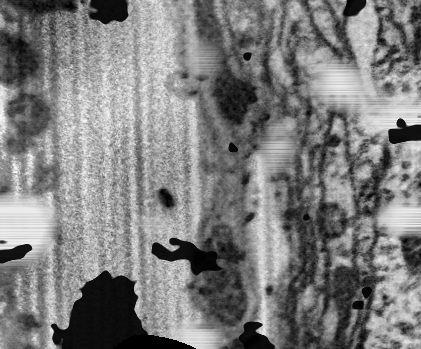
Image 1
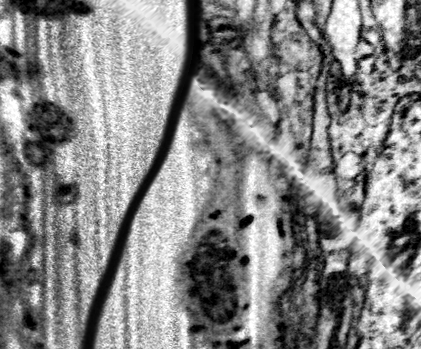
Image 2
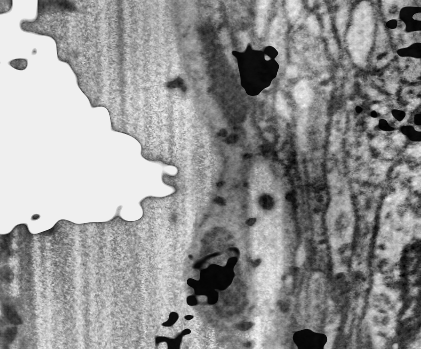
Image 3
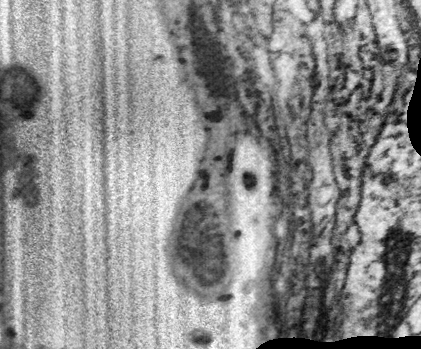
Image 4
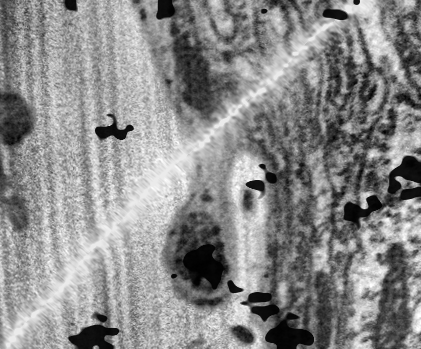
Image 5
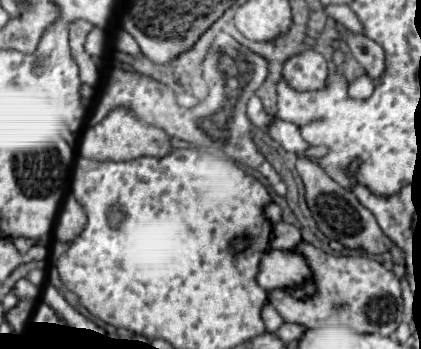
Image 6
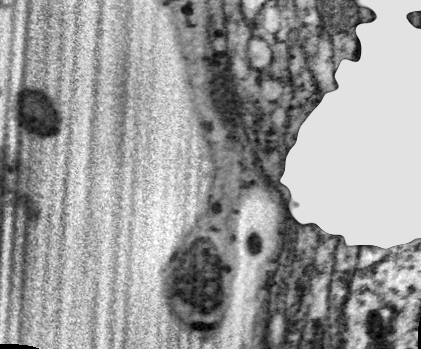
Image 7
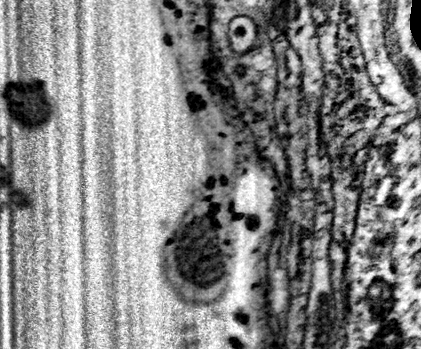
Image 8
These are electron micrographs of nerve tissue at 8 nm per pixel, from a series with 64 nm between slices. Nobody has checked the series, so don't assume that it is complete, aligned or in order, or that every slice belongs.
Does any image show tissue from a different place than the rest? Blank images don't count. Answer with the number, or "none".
6

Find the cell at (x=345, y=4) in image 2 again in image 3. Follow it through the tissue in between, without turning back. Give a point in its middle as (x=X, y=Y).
(x=360, y=37)

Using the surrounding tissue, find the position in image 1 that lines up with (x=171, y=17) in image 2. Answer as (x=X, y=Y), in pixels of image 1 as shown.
(x=156, y=16)

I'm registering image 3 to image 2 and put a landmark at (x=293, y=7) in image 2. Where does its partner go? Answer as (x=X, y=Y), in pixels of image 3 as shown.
(x=310, y=14)

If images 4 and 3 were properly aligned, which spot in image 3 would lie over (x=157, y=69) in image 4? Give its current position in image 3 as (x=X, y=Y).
(x=173, y=96)

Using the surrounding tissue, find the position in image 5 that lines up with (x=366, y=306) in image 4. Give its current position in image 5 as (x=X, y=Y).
(x=369, y=310)

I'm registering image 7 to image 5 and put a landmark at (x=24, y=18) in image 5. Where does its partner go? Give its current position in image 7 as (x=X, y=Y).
(x=60, y=18)

